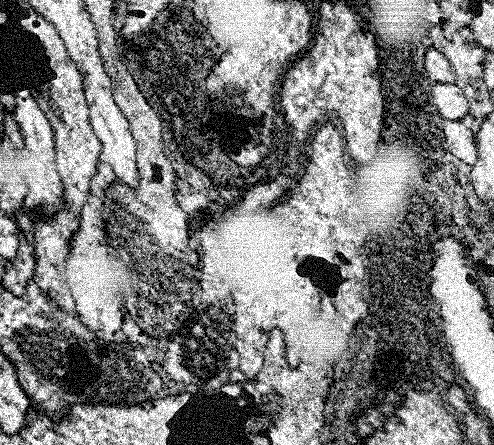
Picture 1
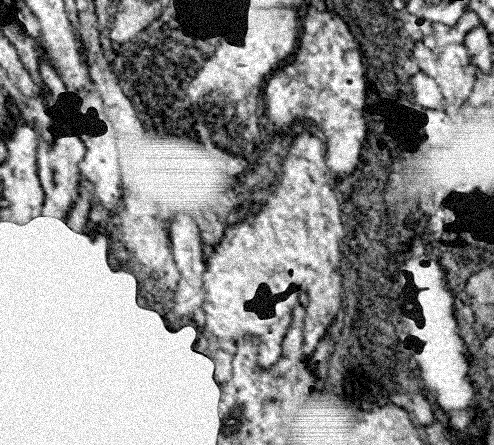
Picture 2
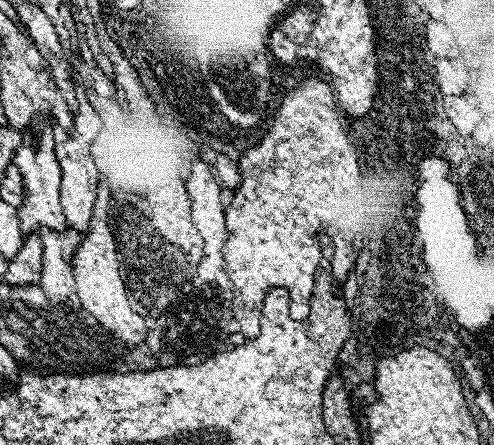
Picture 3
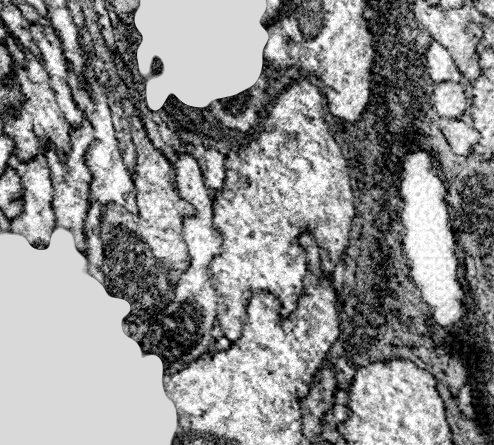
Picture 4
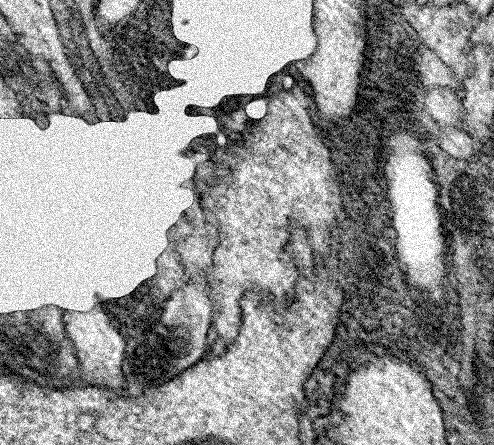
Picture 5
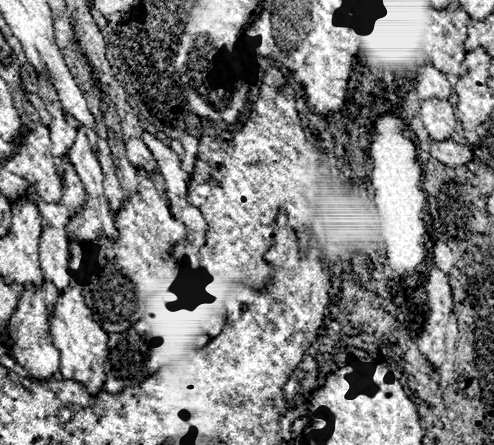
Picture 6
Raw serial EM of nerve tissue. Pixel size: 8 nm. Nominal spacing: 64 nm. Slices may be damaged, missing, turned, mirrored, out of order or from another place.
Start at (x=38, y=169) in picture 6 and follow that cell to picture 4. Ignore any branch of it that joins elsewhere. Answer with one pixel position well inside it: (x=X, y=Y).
(x=40, y=120)

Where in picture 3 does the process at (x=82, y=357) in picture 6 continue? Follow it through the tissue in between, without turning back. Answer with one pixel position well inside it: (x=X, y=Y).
(x=96, y=269)

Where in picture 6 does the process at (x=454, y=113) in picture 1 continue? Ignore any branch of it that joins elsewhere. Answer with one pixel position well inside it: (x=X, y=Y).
(x=439, y=119)

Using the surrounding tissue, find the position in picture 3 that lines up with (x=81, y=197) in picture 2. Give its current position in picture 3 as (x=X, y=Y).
(x=97, y=168)

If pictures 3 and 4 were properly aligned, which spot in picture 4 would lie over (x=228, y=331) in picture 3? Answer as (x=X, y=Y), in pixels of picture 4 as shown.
(x=211, y=339)

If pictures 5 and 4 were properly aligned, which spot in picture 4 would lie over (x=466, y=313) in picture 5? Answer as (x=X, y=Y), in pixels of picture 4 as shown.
(x=472, y=311)

